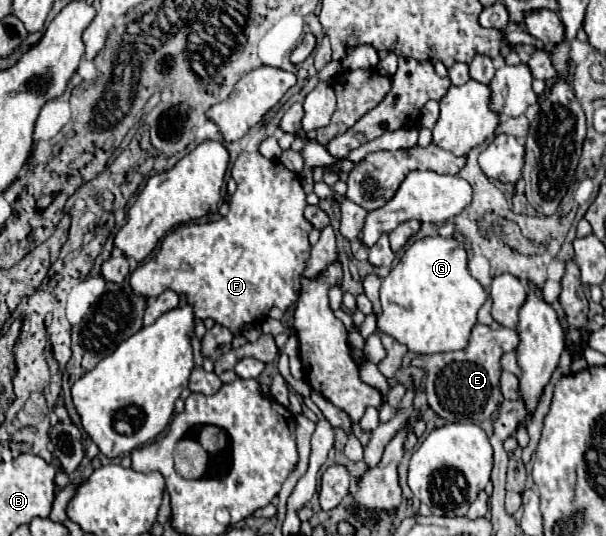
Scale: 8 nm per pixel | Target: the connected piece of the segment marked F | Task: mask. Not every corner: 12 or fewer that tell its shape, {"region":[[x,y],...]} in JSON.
{"region":[[243,151],[221,221],[187,223],[129,275],[239,335],[299,301],[301,179]]}

